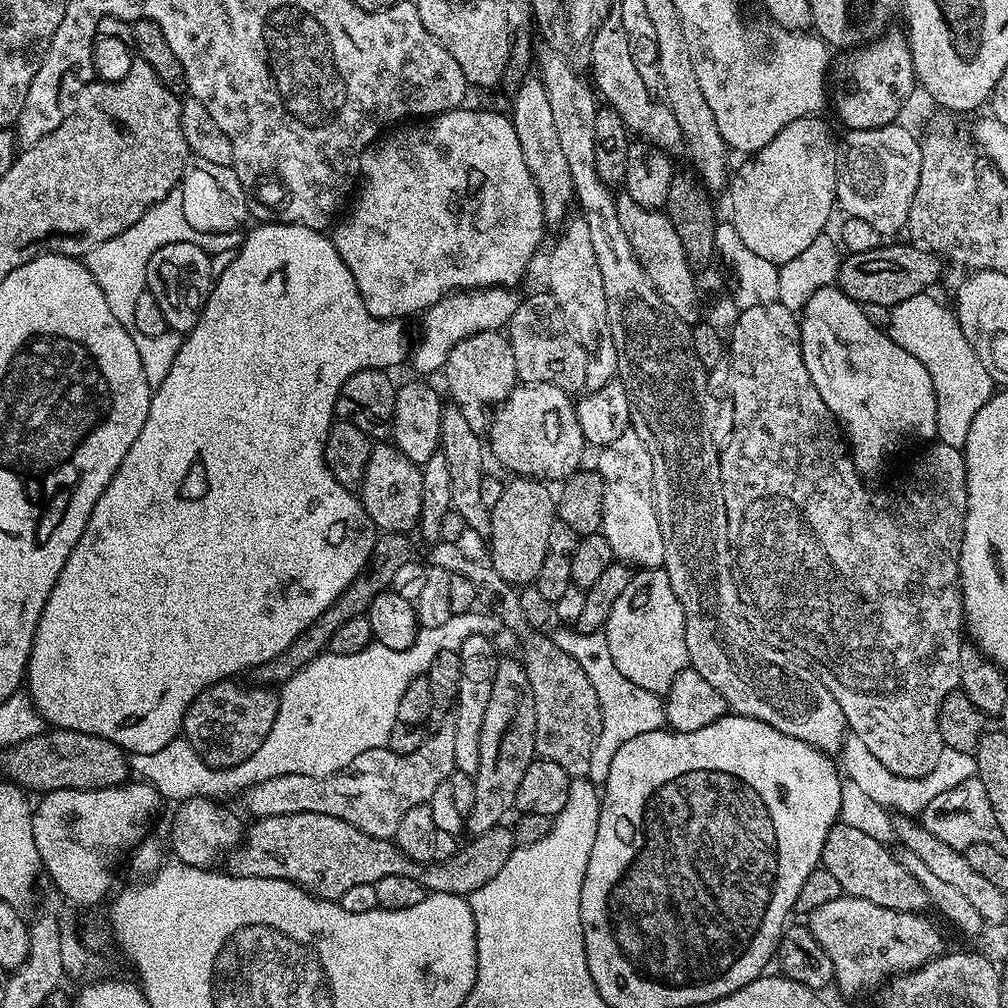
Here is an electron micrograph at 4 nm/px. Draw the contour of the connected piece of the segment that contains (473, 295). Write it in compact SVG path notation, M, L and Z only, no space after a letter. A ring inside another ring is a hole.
M469 288L456 290L443 296L423 313L424 325L420 328L420 345L410 352L410 364L420 372L439 373L443 369L446 358L458 342L470 338L479 332L500 332L507 329L510 318L514 318L514 310L518 310L521 302L519 295L510 288Z

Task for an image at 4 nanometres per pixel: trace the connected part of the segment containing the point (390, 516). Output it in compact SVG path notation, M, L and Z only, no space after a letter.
M376 442L372 445L372 453L366 462L366 474L362 478L358 495L364 505L366 514L381 533L411 533L420 523L422 510L422 478L421 465L410 462L402 450L398 450L391 442Z

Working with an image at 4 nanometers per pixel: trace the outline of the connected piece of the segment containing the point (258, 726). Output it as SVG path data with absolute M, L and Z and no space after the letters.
M235 679L220 680L202 690L184 715L183 739L190 742L209 769L232 768L250 758L250 754L266 742L266 734L270 734L270 726L274 726L274 718L278 714L280 698L271 687L247 688L236 683L240 682Z

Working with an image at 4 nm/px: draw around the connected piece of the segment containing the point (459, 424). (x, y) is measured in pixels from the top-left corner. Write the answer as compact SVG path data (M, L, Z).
M445 405L440 431L440 451L446 458L450 472L452 509L461 516L465 527L485 536L490 530L491 509L482 503L480 484L484 475L484 442L481 435L472 430L465 415L456 405Z

